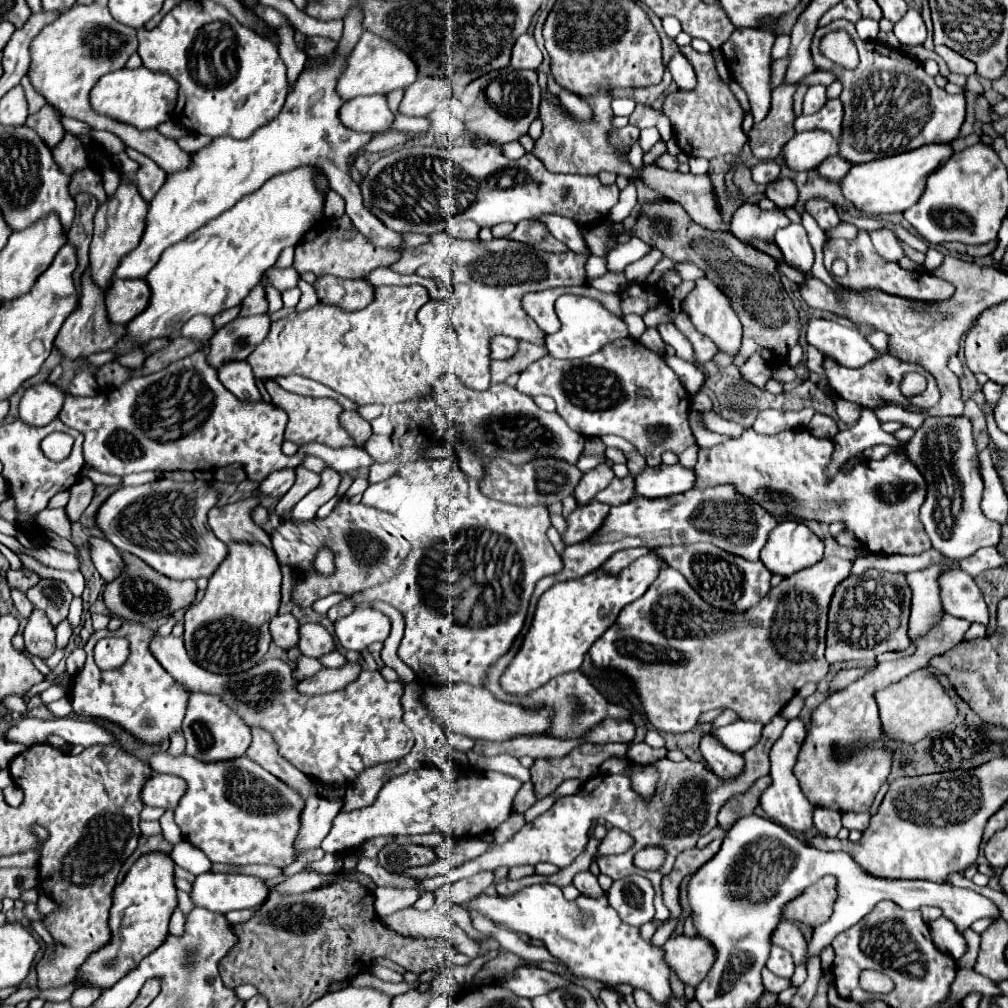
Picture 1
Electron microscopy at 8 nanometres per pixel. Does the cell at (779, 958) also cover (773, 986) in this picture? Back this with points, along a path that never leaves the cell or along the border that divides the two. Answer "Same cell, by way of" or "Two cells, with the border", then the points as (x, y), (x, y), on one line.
Two cells, with the border (766, 967), (768, 968), (768, 970), (771, 970), (774, 974), (776, 974), (776, 976), (791, 979)

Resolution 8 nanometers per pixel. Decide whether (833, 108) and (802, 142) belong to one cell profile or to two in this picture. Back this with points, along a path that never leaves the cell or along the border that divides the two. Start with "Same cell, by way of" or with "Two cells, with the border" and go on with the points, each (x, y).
Two cells, with the border (795, 132), (823, 130), (824, 132), (829, 132), (835, 139), (838, 140)

